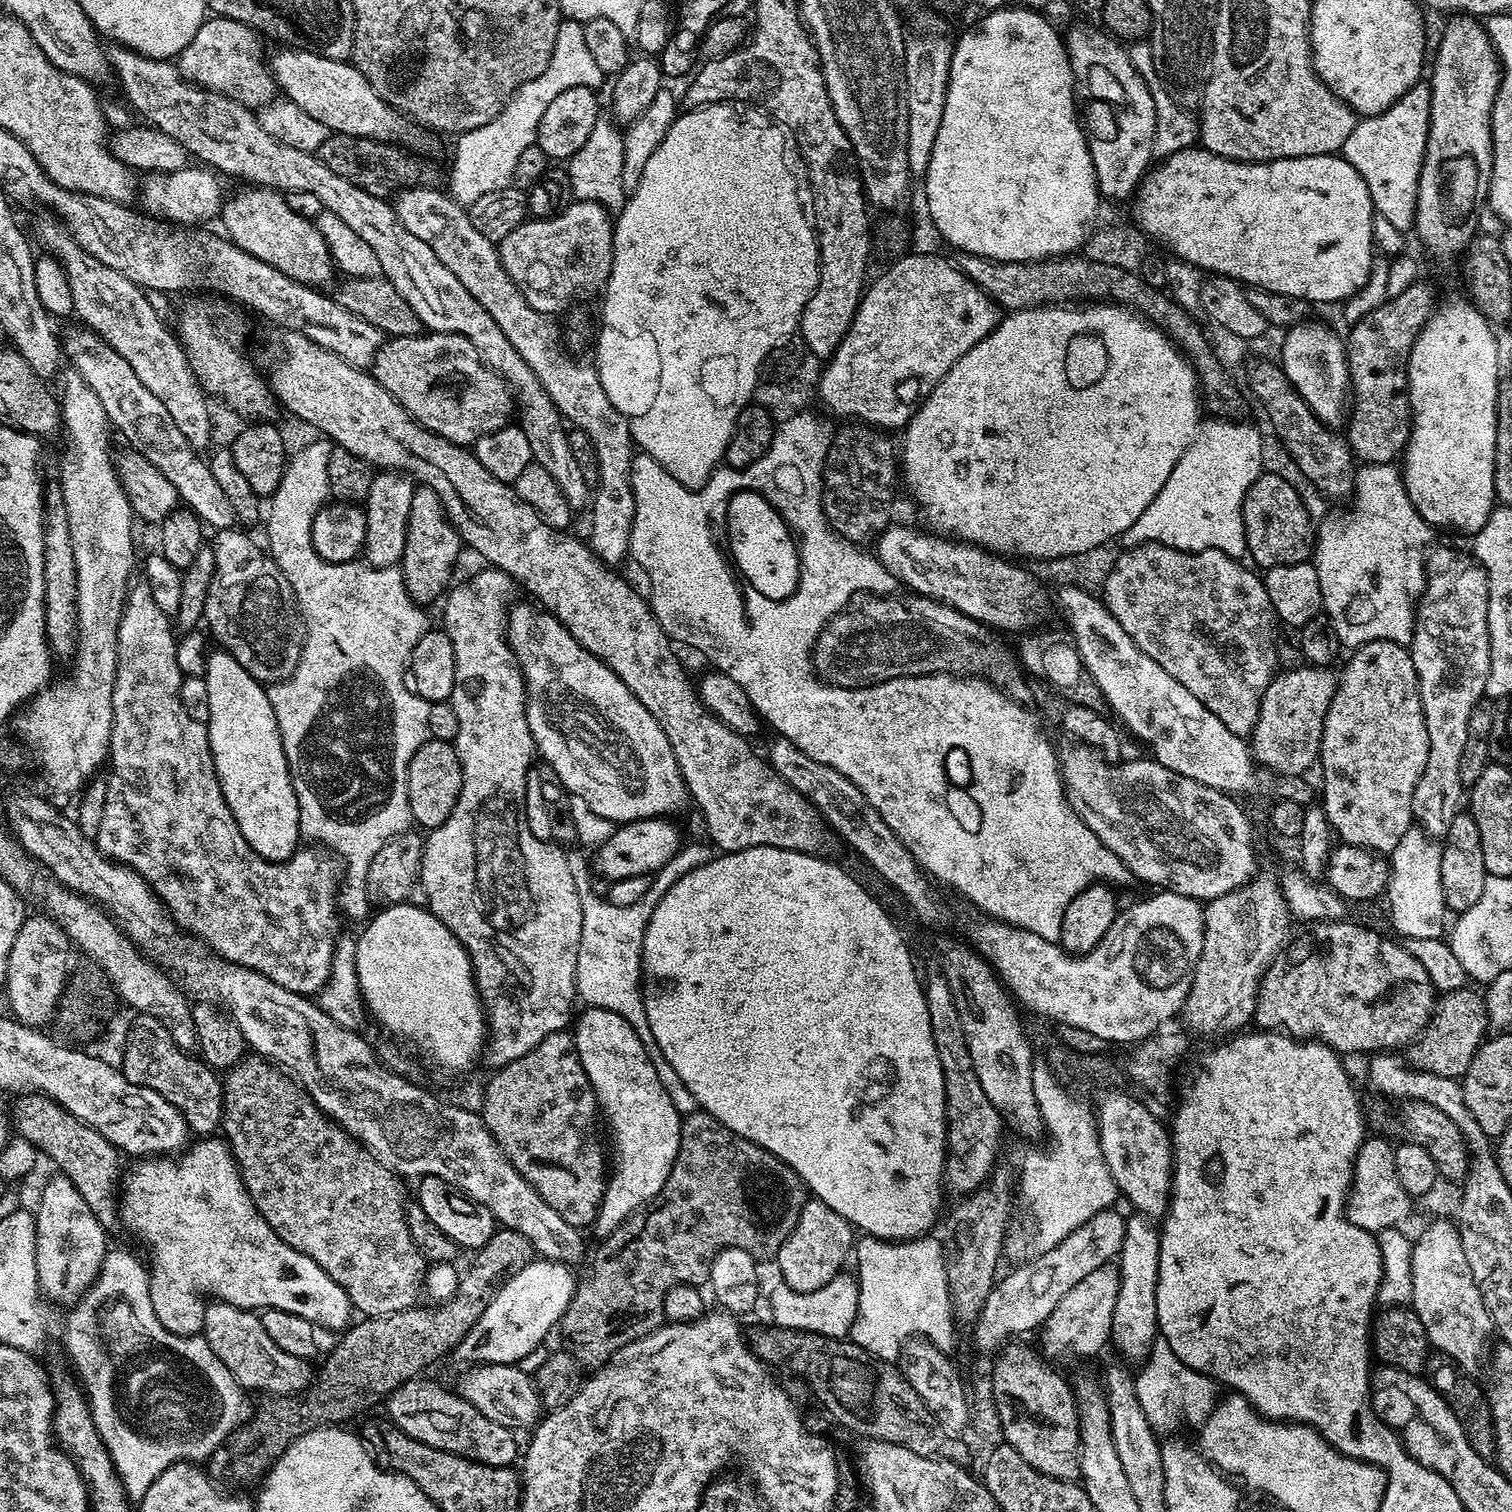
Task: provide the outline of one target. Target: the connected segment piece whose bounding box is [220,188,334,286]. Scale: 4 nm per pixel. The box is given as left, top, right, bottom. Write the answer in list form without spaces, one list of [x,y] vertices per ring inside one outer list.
[[[254,188],[229,201],[227,199],[220,211],[225,235],[243,251],[268,263],[290,279],[322,286],[320,284],[328,281],[334,273],[334,265],[328,258],[318,262],[312,253],[307,252],[320,246],[315,223],[297,214],[288,204],[287,197],[278,192],[270,188]]]

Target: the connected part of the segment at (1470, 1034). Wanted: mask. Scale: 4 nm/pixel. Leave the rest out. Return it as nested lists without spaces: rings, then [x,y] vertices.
[[[1465,986],[1441,995],[1435,1001],[1432,1015],[1428,1017],[1428,1025],[1414,1041],[1414,1047],[1420,1051],[1419,1071],[1439,1073],[1453,1078],[1463,1077],[1474,1054],[1489,1035],[1488,1028],[1490,1029],[1488,1006],[1485,997],[1479,991],[1473,996],[1468,996],[1468,986]]]

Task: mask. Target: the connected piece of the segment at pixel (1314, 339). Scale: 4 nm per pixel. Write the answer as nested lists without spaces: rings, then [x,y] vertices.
[[[1296,324],[1287,327],[1280,364],[1293,389],[1307,402],[1308,408],[1323,425],[1336,426],[1344,418],[1351,389],[1350,368],[1343,343],[1320,324]]]

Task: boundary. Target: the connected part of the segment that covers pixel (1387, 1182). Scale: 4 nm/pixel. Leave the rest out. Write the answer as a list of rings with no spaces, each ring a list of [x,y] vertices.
[[[1373,1134],[1360,1143],[1356,1152],[1356,1163],[1352,1166],[1352,1187],[1346,1200],[1346,1215],[1359,1228],[1376,1232],[1384,1228],[1395,1228],[1408,1216],[1414,1204],[1413,1197],[1398,1182],[1393,1145],[1383,1135]]]

